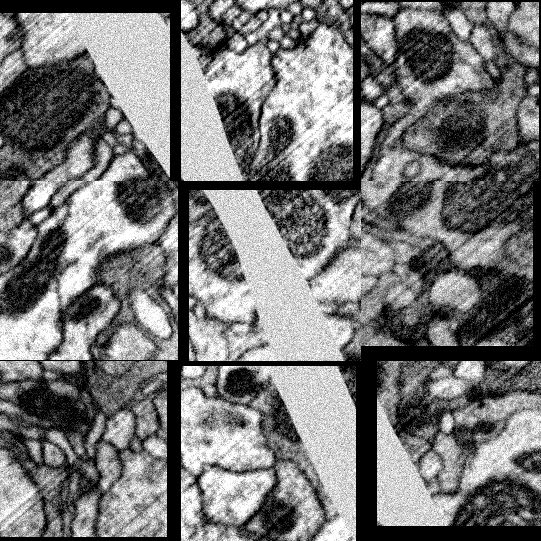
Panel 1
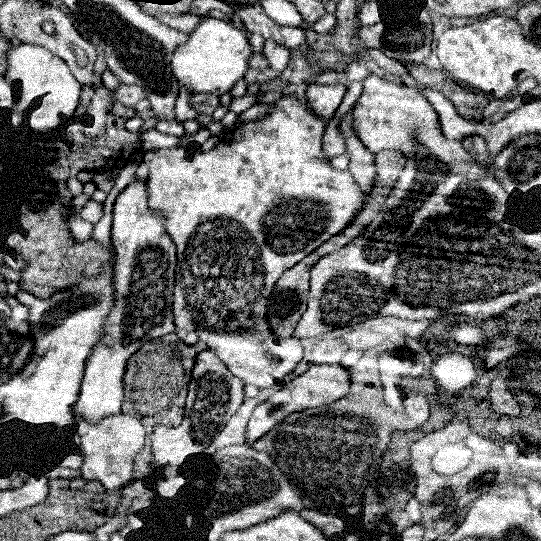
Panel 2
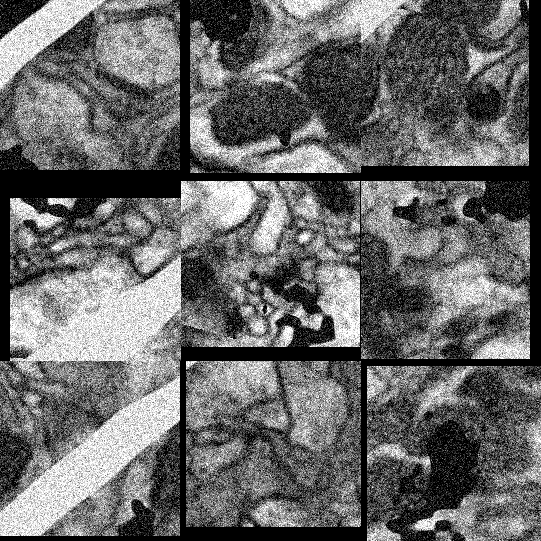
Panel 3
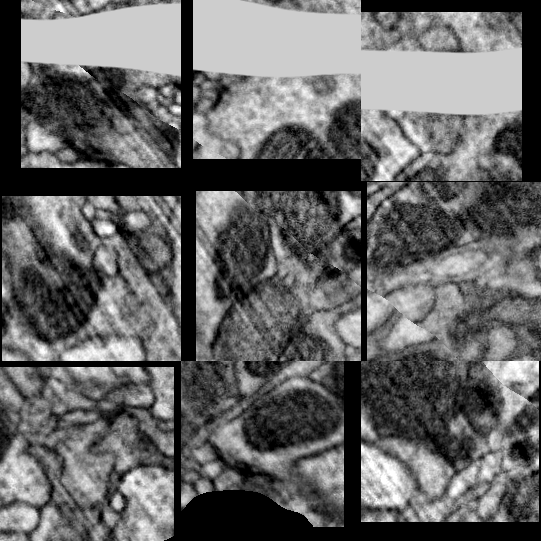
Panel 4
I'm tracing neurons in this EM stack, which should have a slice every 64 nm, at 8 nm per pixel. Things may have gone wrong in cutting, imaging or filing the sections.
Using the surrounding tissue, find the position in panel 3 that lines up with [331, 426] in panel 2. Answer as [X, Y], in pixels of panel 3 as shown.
[360, 60]

